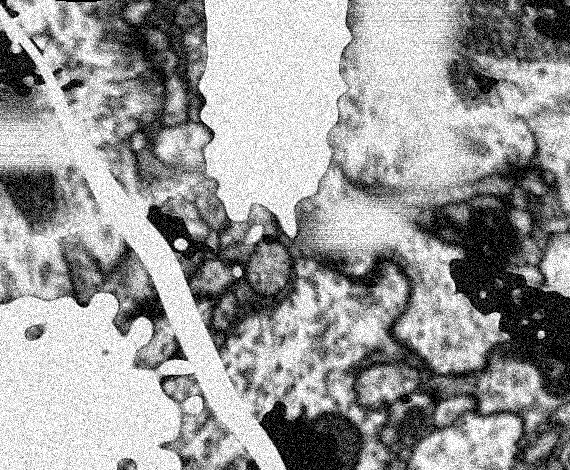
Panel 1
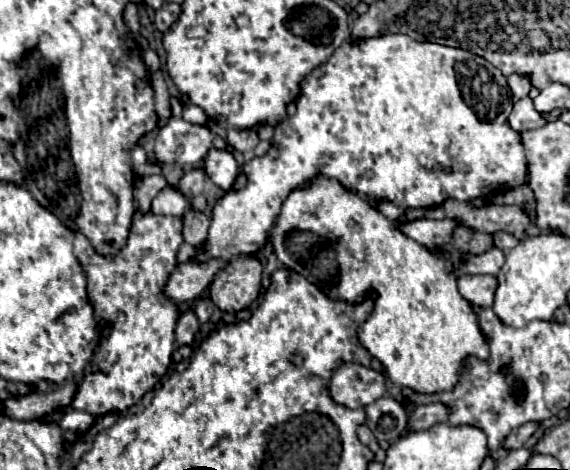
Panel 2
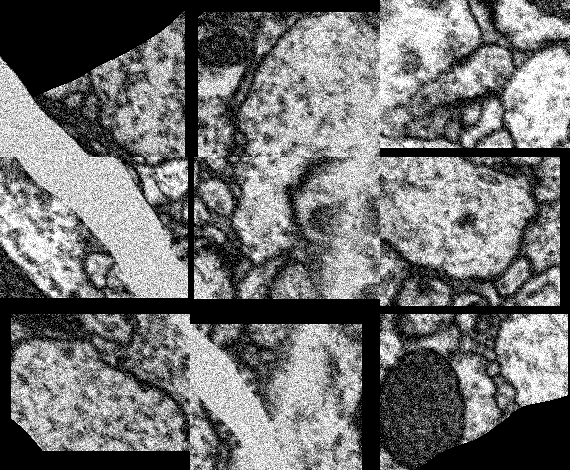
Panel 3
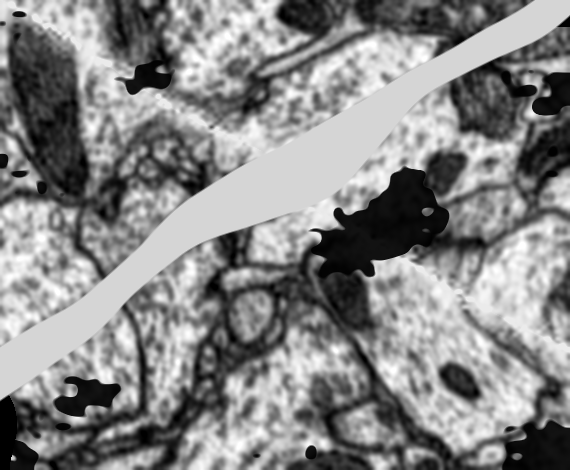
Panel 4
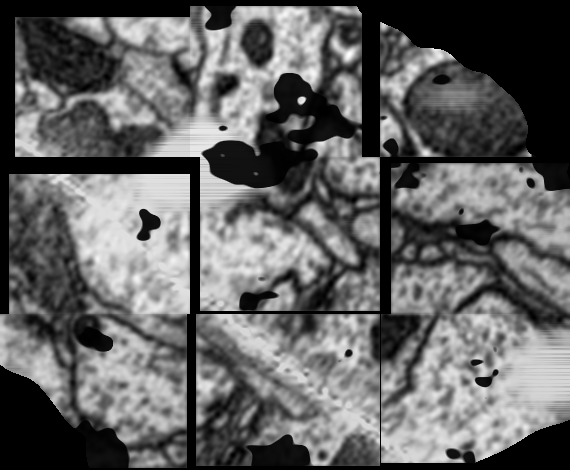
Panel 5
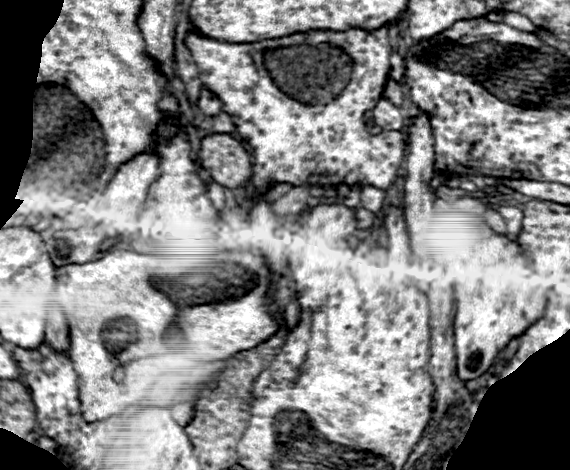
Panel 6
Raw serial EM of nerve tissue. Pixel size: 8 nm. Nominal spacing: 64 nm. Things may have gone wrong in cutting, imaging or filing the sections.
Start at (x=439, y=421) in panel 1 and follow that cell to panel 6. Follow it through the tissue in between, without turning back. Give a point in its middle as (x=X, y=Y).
(x=57, y=335)

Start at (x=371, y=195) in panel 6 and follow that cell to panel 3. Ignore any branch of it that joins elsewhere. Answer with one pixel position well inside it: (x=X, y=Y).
(x=199, y=213)

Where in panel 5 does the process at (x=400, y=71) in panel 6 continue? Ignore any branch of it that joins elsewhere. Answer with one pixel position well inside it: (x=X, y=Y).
(x=493, y=393)

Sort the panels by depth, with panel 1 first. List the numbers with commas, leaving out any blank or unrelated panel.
1, 2, 3, 4, 5, 6

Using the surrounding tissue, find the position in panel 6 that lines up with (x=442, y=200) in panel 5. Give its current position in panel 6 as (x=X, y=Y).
(x=163, y=127)

